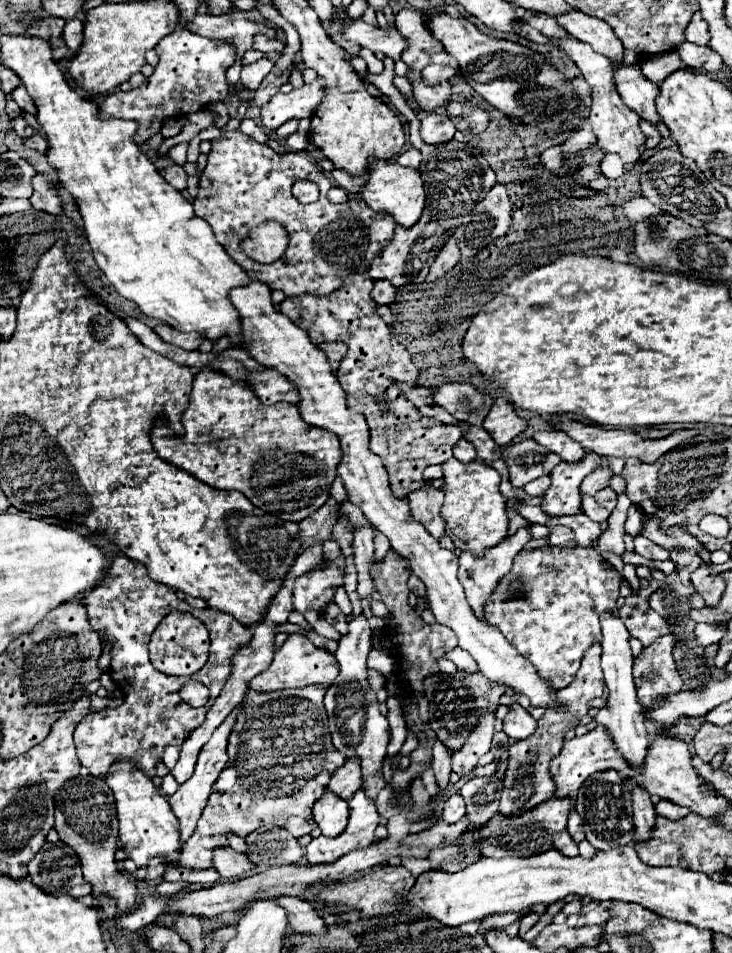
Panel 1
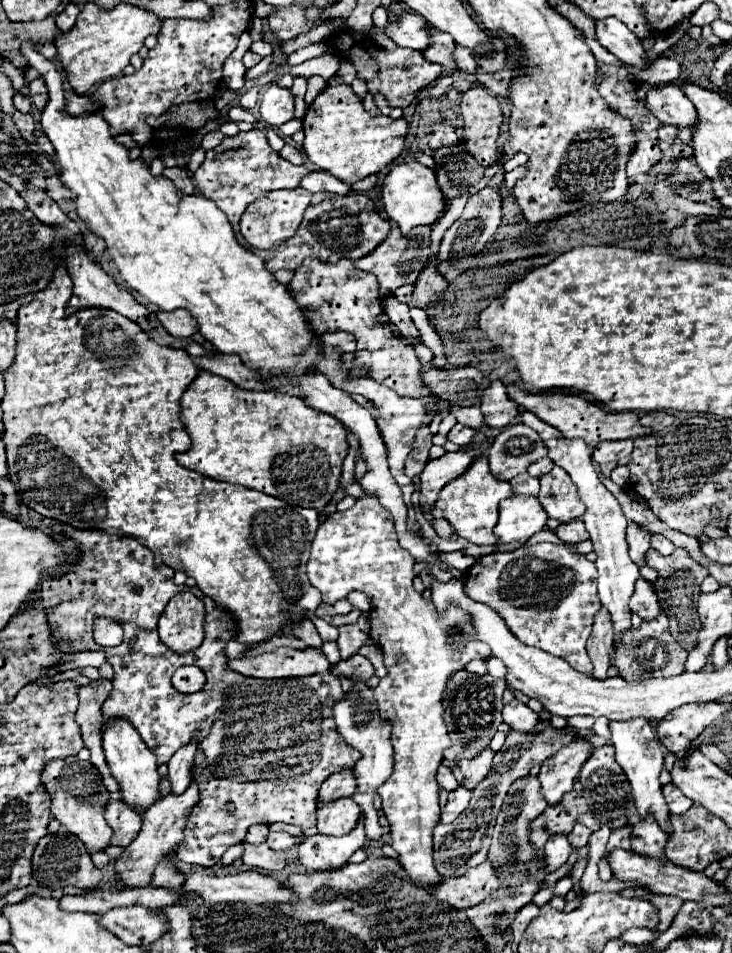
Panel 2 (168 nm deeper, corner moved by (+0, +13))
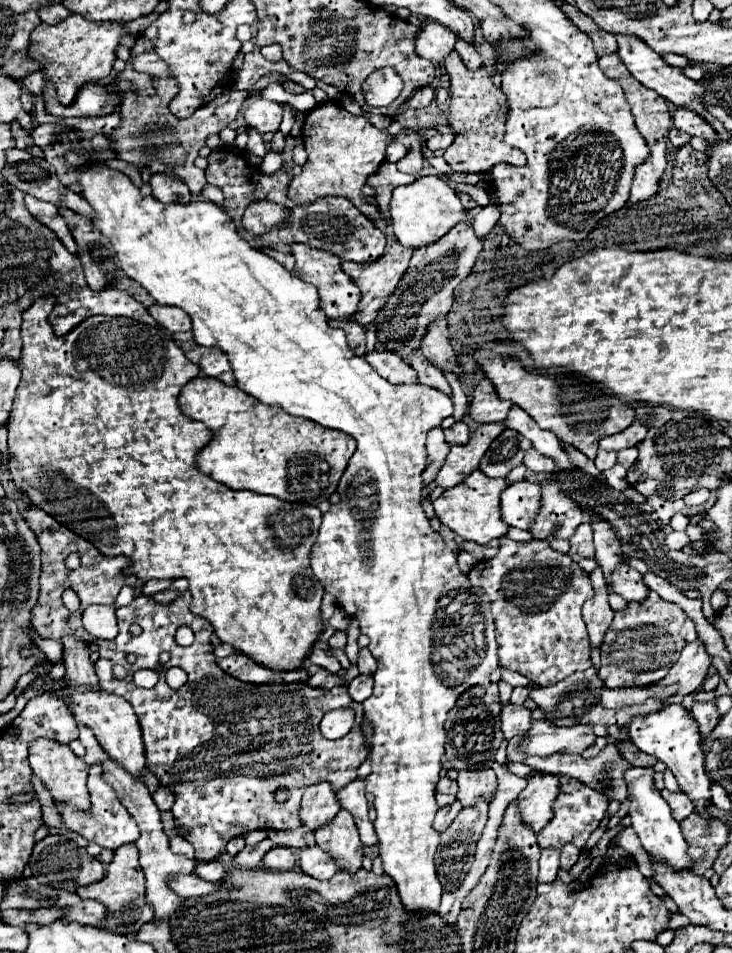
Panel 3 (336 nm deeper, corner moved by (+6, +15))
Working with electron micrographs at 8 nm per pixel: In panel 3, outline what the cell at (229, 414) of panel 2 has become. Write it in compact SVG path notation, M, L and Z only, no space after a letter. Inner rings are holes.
M198 375L194 381L186 383L182 387L182 393L178 395L178 407L186 417L202 421L212 431L212 439L196 455L198 469L230 489L248 489L262 495L274 495L282 501L318 505L322 501L328 501L330 495L336 491L348 459L356 451L356 441L350 439L346 433L322 427L310 419L294 417L278 405L262 405L258 399L250 397L242 389L230 387L222 381L214 381L212 377Z

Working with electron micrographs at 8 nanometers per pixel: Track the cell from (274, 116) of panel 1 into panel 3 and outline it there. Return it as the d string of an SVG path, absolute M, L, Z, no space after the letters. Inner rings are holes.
M258 97L248 105L244 117L246 117L246 125L256 129L258 133L274 133L278 131L282 121L282 105Z

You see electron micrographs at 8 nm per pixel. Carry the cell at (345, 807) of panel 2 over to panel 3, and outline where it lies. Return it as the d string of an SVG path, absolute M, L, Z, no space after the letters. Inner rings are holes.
M342 809L334 821L330 821L330 825L324 825L314 835L316 843L336 859L340 869L354 873L362 867L362 841L358 837L354 819L350 813L346 813L346 809Z

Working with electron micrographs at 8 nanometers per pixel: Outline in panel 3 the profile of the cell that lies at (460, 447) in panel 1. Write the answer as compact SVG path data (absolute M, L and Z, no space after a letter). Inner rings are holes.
M464 421L454 423L450 429L444 431L444 435L446 435L446 441L448 441L450 445L464 445L464 443L468 443L468 439L470 439L470 431L468 431L468 427L466 427Z

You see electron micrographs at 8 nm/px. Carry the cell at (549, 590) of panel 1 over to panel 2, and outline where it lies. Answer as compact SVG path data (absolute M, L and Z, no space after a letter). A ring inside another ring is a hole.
M538 543L538 545L522 545L514 551L500 551L486 555L476 561L474 567L468 569L466 581L464 581L464 593L488 605L494 609L506 623L506 627L524 643L530 647L538 647L550 655L556 655L564 661L568 661L576 671L584 675L592 675L592 661L586 653L586 641L592 633L592 619L600 611L600 599L598 599L598 589L596 589L596 567L590 563L584 555L572 553L570 547L564 545L554 545L554 543ZM516 595L544 595L544 607L516 607L514 599Z

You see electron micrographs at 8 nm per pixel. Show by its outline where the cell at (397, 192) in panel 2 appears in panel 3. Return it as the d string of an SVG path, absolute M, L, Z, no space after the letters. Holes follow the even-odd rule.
M424 175L424 177L418 177L410 185L394 187L388 209L390 209L388 223L390 223L396 239L404 247L420 247L424 243L438 241L458 221L462 221L466 217L466 209L462 207L456 191L450 189L440 177L434 177L434 175Z

